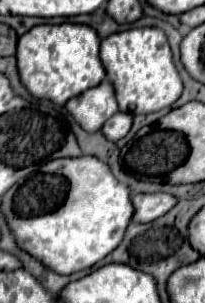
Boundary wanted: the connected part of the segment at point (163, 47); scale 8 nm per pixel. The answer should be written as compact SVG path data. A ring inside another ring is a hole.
M132 28L132 30L116 32L116 34L110 34L108 38L102 38L100 60L106 70L108 80L114 86L114 94L116 94L116 100L118 100L118 106L122 112L128 112L134 116L136 114L150 114L150 112L162 110L164 106L170 108L178 100L178 96L182 94L182 82L180 82L180 76L174 68L168 40L166 40L164 32L158 28Z

